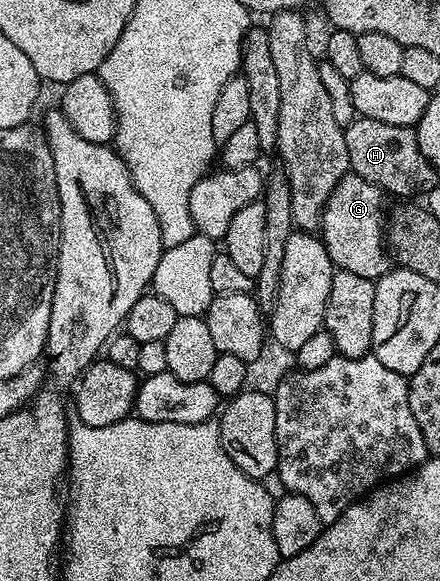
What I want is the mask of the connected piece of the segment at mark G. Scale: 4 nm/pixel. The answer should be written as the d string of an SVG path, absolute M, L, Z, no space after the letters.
M350 171L344 175L341 183L337 183L337 187L333 187L333 195L329 195L323 208L321 240L336 270L361 275L361 279L376 282L392 268L393 261L385 240L383 200L383 190Z

